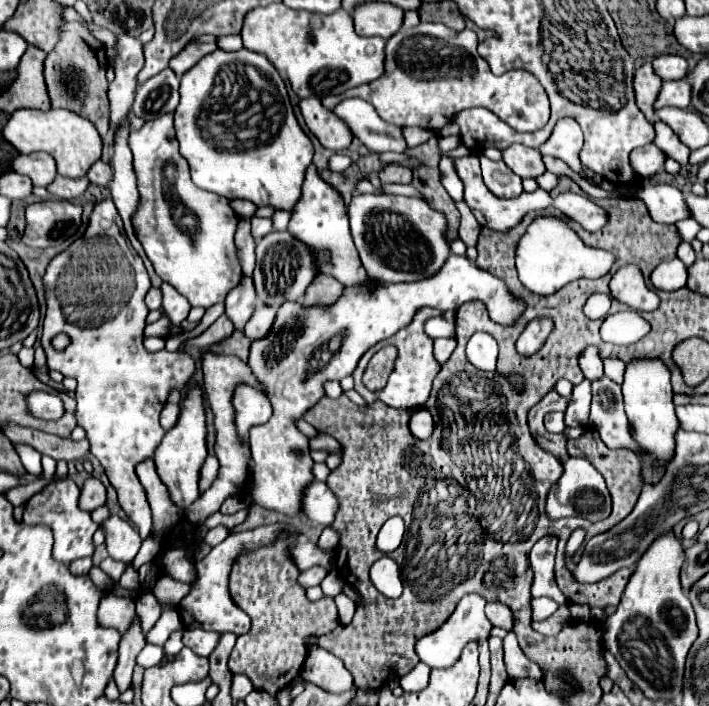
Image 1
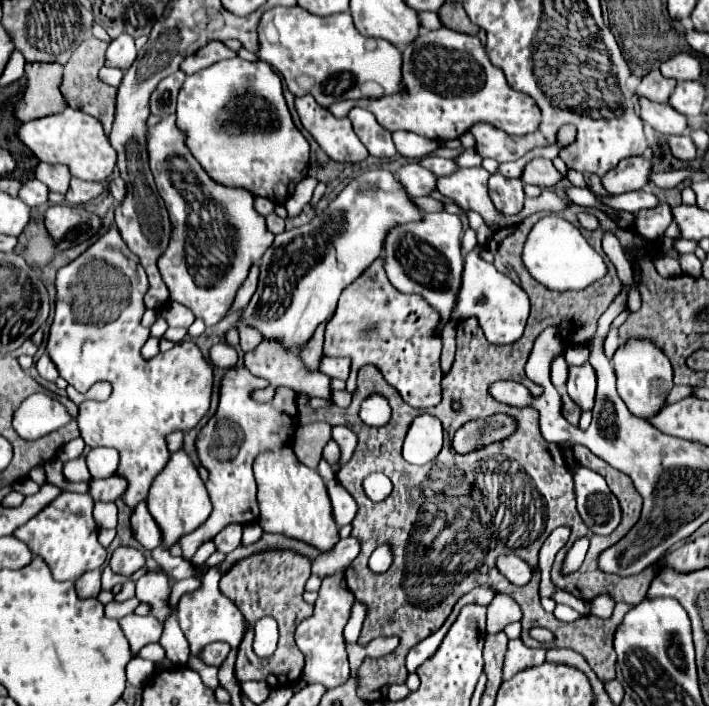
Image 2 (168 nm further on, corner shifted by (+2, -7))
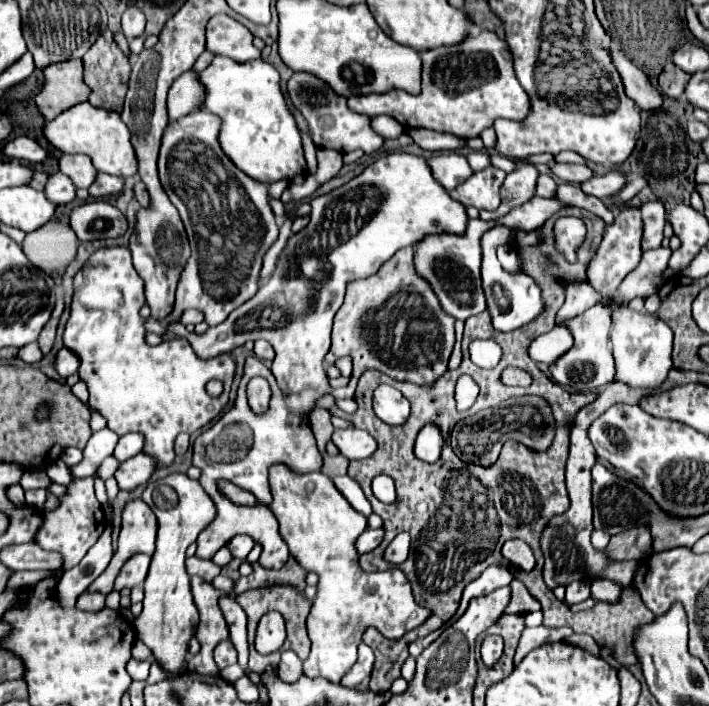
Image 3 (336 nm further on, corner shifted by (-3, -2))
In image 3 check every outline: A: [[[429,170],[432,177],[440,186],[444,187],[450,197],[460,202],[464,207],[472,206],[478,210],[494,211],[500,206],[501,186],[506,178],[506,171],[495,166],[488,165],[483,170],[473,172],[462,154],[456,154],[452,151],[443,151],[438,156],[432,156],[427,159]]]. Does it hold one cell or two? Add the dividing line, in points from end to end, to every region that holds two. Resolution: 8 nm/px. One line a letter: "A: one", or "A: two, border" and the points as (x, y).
A: two, border (473, 173), (461, 182), (449, 192)

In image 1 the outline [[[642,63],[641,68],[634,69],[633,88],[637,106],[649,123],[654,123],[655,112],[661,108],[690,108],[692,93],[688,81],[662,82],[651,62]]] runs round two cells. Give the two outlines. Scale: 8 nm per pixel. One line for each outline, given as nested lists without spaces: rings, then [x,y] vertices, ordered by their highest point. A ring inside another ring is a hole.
[[[643,61],[643,66],[634,69],[633,88],[639,110],[649,123],[654,123],[656,113],[653,104],[656,103],[662,86],[661,77],[657,76],[651,62]]]
[[[681,79],[662,82],[656,103],[653,104],[654,111],[665,107],[688,109],[691,97],[691,86],[688,81]]]

